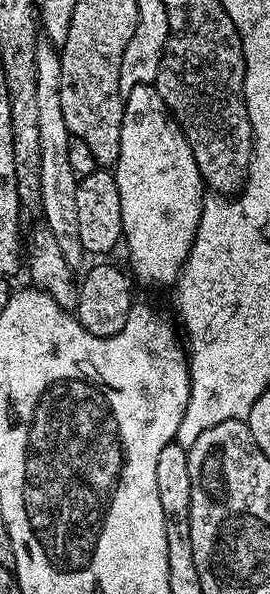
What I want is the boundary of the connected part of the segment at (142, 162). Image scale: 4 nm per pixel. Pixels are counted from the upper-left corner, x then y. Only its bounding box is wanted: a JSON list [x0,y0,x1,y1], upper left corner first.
[112,84,204,286]

